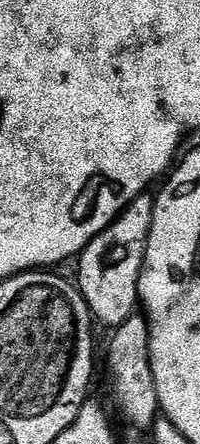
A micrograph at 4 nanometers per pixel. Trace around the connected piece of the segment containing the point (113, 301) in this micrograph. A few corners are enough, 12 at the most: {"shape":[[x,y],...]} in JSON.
{"shape":[[154,195],[77,256],[76,286],[107,329],[139,306]]}

